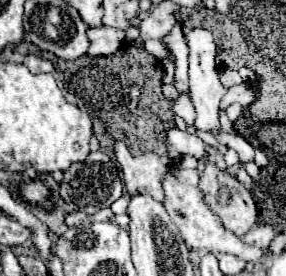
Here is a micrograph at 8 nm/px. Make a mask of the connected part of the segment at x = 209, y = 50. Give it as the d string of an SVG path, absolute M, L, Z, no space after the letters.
M195 27L185 35L185 41L189 45L189 85L191 85L191 101L195 105L197 111L197 119L195 119L195 127L203 129L203 131L213 131L219 129L219 101L225 95L225 87L219 81L217 75L217 63L215 63L215 39L211 35L211 31L203 29L203 27Z

